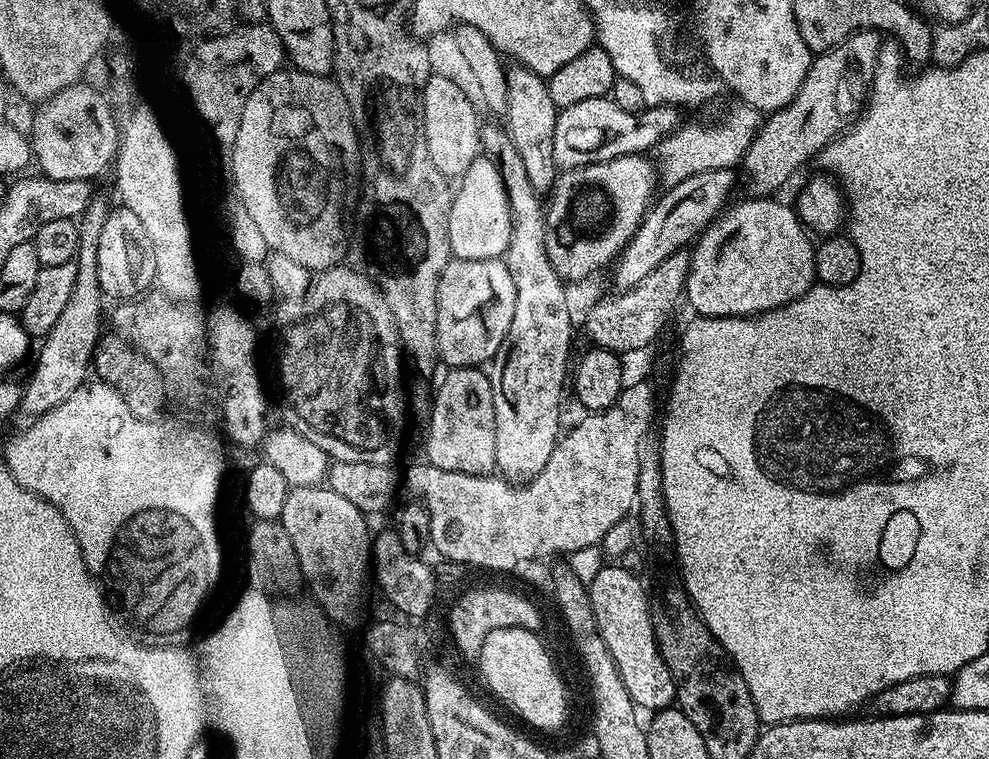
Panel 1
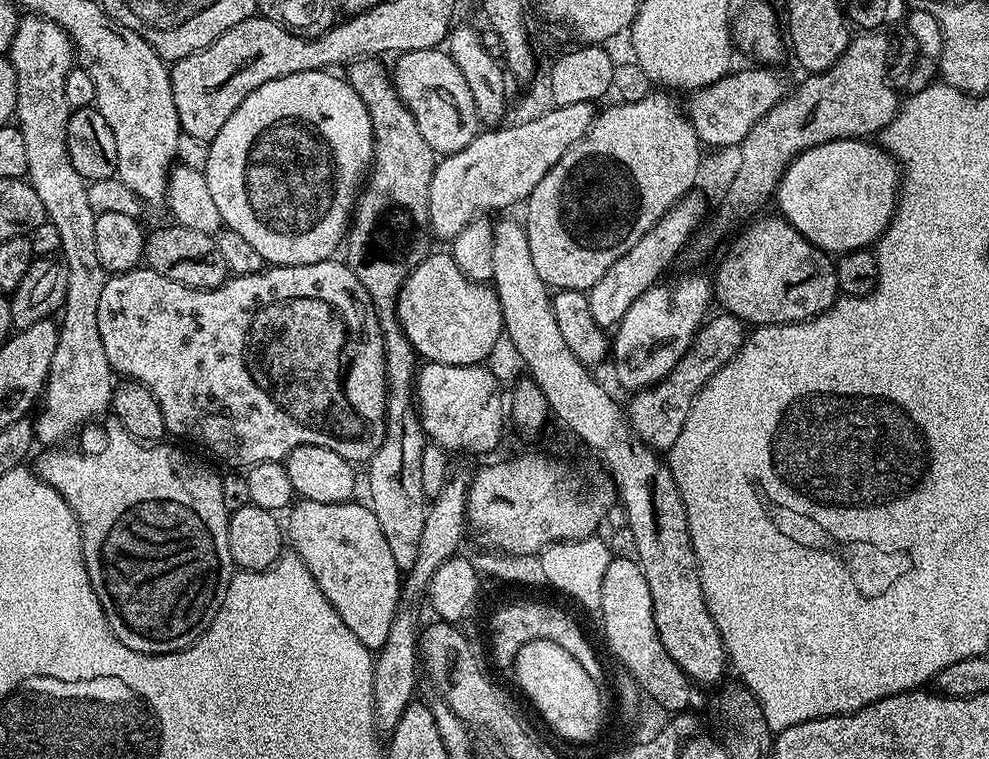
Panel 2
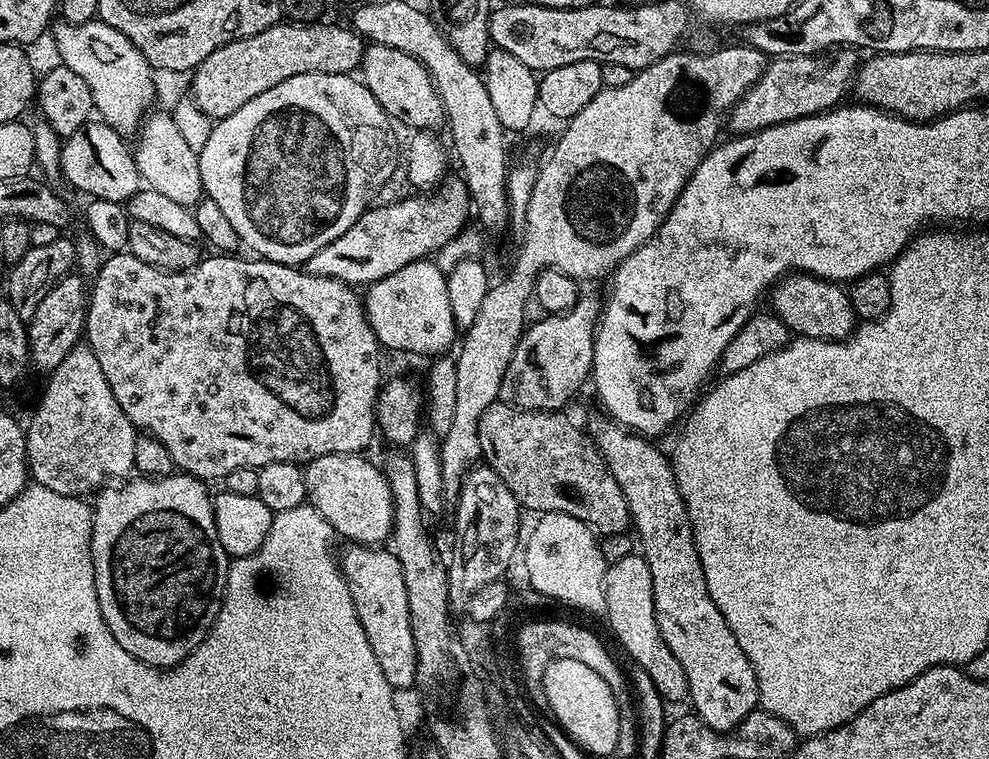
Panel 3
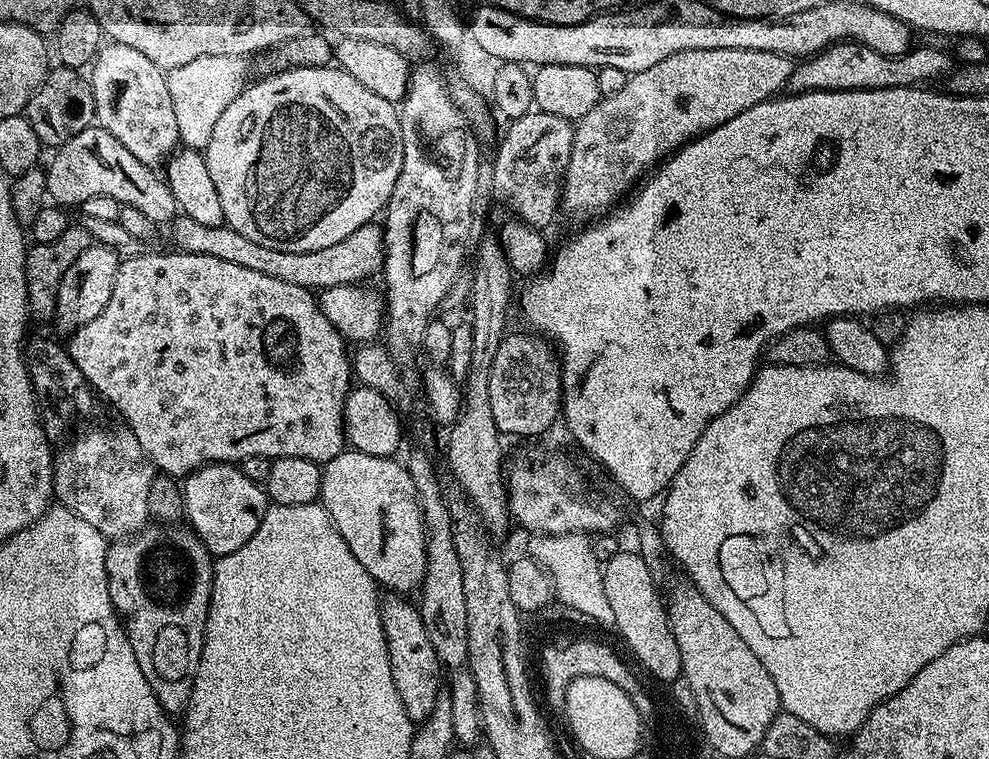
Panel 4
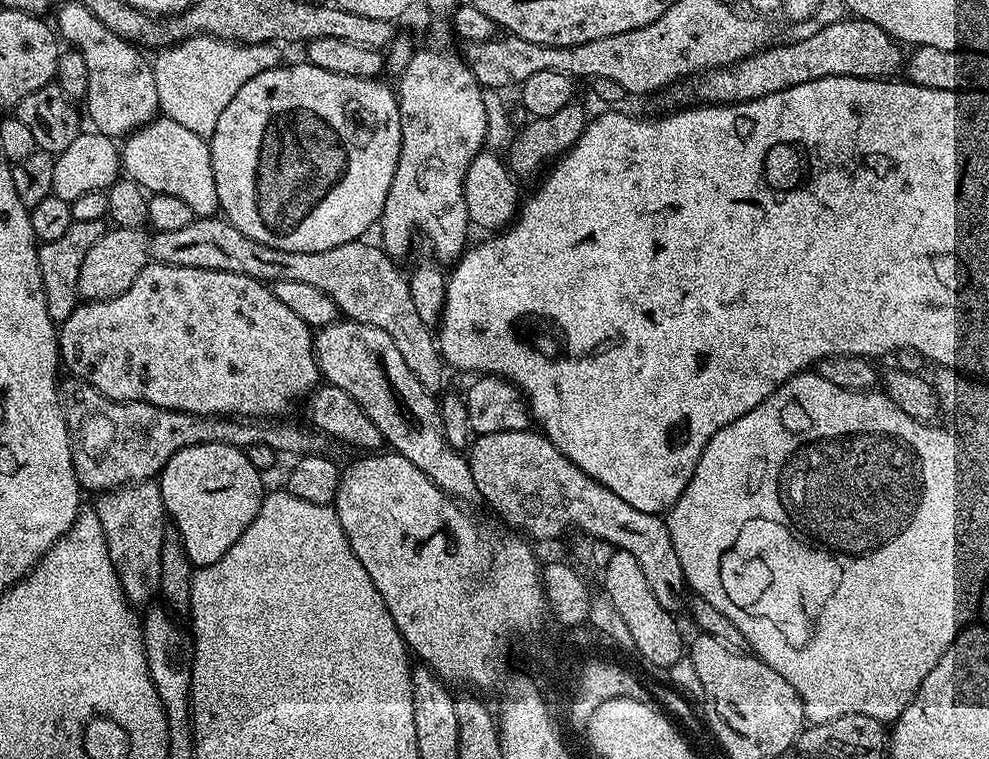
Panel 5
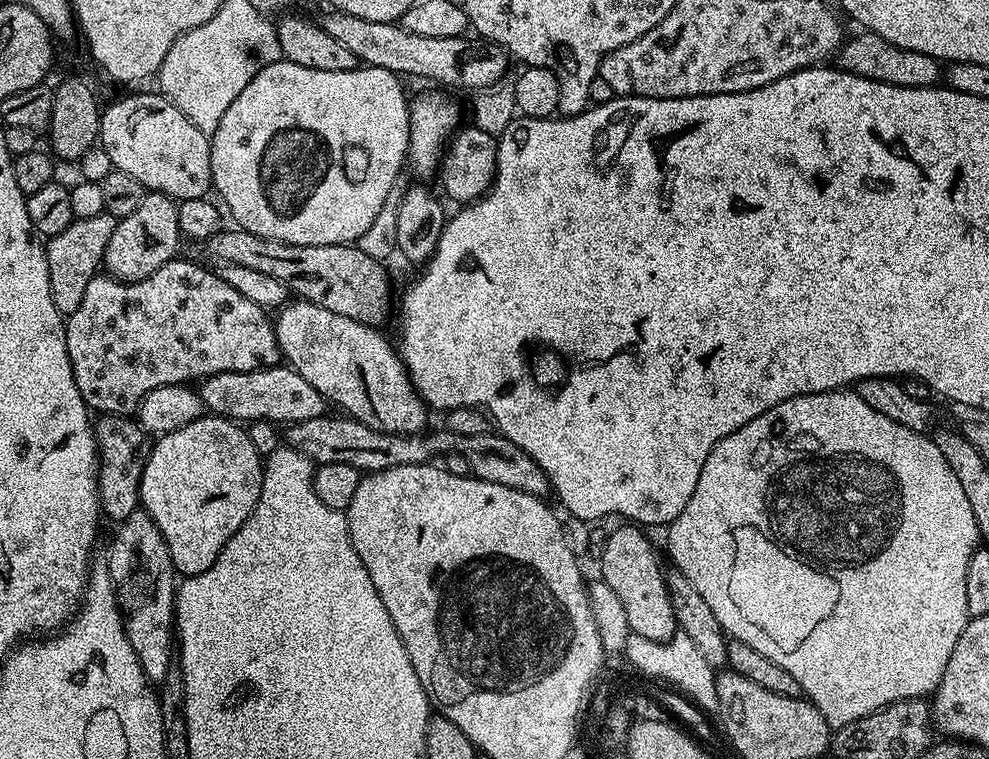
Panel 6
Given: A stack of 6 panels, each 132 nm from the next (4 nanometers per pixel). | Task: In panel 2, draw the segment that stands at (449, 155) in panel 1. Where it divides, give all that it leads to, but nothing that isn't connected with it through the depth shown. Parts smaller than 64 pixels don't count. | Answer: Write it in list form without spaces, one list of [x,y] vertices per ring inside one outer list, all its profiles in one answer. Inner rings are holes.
[[[443,47],[431,48],[430,50],[410,50],[401,52],[395,57],[396,65],[390,68],[390,77],[397,94],[404,100],[406,107],[412,111],[414,121],[426,138],[433,151],[441,157],[454,154],[466,146],[478,134],[481,127],[480,115],[474,110],[474,94],[470,94],[470,86],[466,86],[466,78],[462,78],[462,70],[454,66],[452,57]]]

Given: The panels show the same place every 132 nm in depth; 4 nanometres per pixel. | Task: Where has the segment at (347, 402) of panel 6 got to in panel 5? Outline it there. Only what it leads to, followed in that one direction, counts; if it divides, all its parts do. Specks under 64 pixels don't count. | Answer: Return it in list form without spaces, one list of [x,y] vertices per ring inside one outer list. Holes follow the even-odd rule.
[[[337,318],[332,324],[325,325],[315,333],[316,361],[320,364],[320,375],[327,383],[338,386],[338,390],[346,390],[366,410],[370,422],[378,426],[384,435],[384,444],[391,451],[397,452],[402,458],[414,462],[434,486],[438,486],[447,496],[457,502],[477,499],[478,493],[474,486],[474,474],[470,470],[467,459],[461,453],[456,452],[446,442],[446,434],[442,430],[442,418],[440,417],[440,405],[437,397],[429,389],[418,382],[418,378],[406,366],[402,354],[398,354],[398,346],[386,334],[386,330],[378,330],[374,326],[359,324],[347,318]]]

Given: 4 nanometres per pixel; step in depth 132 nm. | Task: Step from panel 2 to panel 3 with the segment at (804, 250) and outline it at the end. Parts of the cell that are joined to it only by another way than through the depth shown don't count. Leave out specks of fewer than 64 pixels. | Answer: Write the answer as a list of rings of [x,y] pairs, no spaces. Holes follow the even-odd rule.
[[[807,274],[780,277],[770,289],[771,311],[787,326],[789,333],[815,340],[845,340],[858,324],[849,293],[837,281]],[[842,288],[842,289],[840,289]]]

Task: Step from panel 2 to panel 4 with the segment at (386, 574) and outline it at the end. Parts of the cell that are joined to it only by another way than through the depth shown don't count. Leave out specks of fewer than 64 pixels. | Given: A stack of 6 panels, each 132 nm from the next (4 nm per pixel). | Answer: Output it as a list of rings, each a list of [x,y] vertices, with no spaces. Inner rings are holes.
[[[400,594],[385,595],[380,605],[380,617],[384,623],[388,657],[398,698],[402,698],[402,706],[413,722],[423,722],[434,710],[436,697],[442,692],[442,665],[434,645],[430,643],[430,634],[426,634],[419,607],[408,600],[411,599]]]

